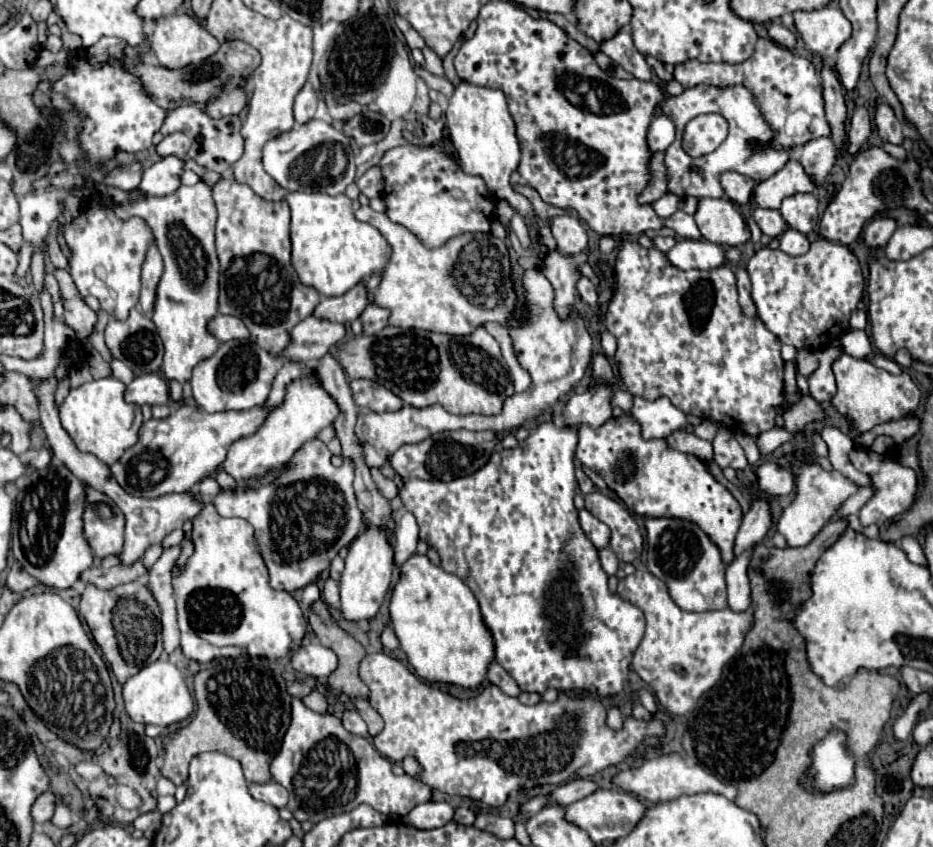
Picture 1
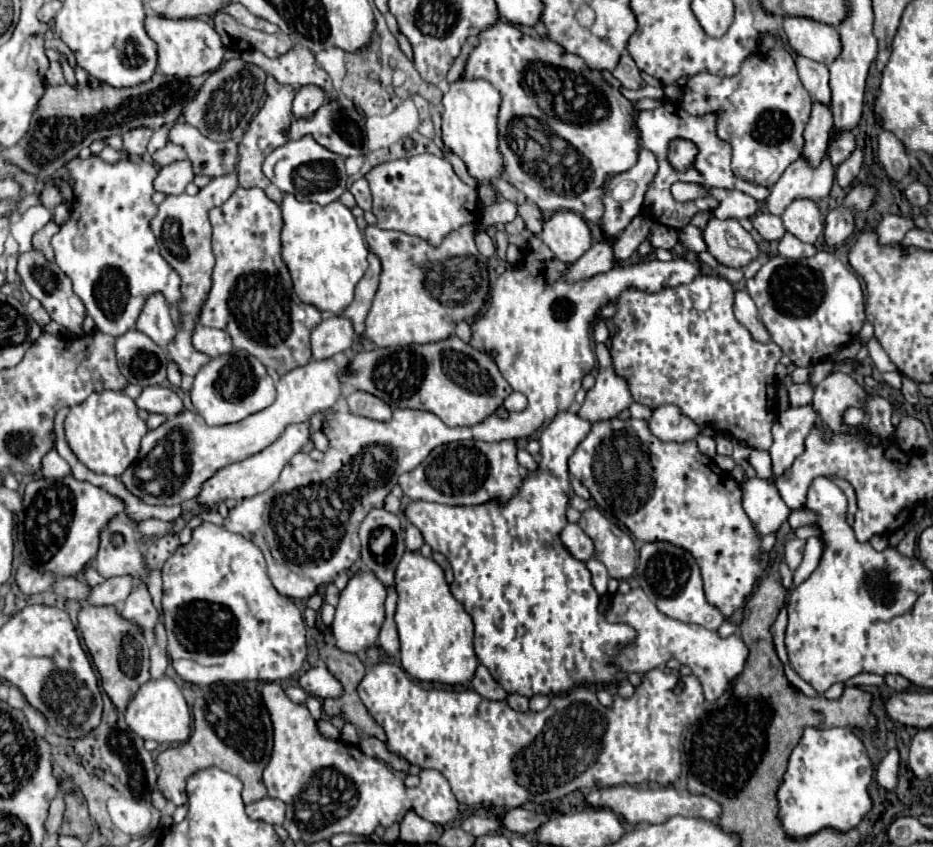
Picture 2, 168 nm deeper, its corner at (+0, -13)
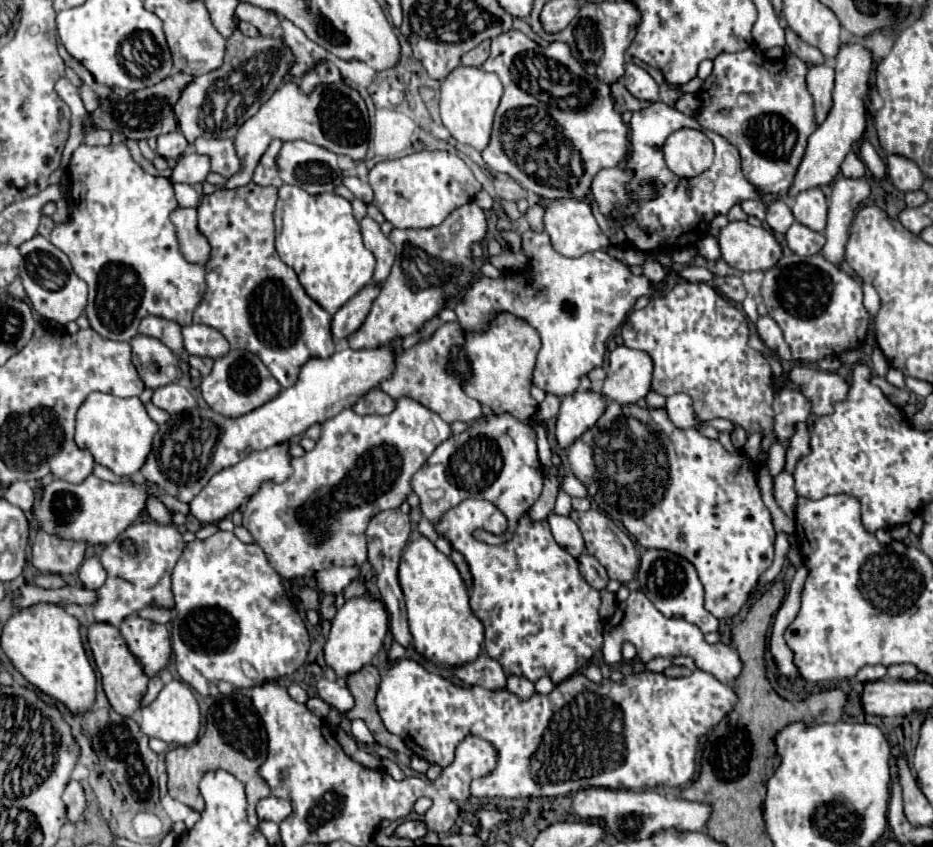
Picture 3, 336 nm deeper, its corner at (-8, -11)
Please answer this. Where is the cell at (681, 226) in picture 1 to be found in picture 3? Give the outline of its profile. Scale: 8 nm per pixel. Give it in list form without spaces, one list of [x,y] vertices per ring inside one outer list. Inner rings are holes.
[[[509,30],[491,40],[491,54],[483,70],[495,72],[505,88],[491,140],[481,152],[493,172],[509,174],[545,200],[585,198],[597,170],[619,166],[625,160],[627,126],[613,110],[609,86],[589,76],[573,60],[567,44],[553,42],[541,48],[523,32]]]

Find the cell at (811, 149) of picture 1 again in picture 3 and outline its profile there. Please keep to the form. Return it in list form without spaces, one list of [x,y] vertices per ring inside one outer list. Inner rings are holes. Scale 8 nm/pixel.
[[[827,62],[825,64],[813,64],[807,68],[807,90],[811,92],[813,102],[815,102],[817,124],[821,124],[825,120],[825,116],[829,114],[833,78],[835,78],[835,72]]]

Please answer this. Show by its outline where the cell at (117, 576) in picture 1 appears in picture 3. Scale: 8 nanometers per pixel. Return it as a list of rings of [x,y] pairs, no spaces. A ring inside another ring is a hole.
[[[39,574],[39,576],[35,576],[35,584],[41,586],[41,588],[61,588],[61,586],[65,586],[63,578],[57,576],[57,574]]]

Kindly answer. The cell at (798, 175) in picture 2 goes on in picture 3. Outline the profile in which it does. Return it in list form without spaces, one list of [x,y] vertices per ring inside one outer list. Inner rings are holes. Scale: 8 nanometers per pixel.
[[[843,44],[835,58],[835,88],[833,88],[833,106],[825,118],[825,122],[809,136],[809,144],[803,156],[803,162],[797,170],[795,182],[789,188],[789,196],[799,194],[801,190],[813,186],[825,186],[833,182],[839,172],[839,164],[849,154],[853,142],[857,142],[865,130],[865,94],[867,94],[867,78],[871,70],[871,52],[859,44]]]

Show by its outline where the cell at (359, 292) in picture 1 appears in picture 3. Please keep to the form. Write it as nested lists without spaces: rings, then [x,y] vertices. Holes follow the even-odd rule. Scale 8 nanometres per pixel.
[[[369,216],[359,220],[361,226],[361,234],[363,234],[363,244],[365,248],[369,248],[377,260],[375,266],[375,274],[373,274],[373,282],[385,282],[385,278],[389,276],[389,268],[395,262],[395,246],[393,242],[381,232],[379,224],[375,220],[371,220]]]

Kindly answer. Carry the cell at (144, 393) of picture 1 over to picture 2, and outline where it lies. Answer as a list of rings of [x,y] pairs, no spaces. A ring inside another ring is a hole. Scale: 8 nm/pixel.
[[[147,386],[143,388],[141,396],[135,400],[137,408],[147,410],[151,414],[179,414],[183,410],[183,402],[179,400],[179,396],[165,386]]]

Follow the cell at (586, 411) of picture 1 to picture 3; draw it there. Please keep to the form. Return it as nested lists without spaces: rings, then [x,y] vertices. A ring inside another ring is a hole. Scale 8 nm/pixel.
[[[617,346],[609,356],[609,374],[601,392],[619,404],[637,402],[651,390],[651,374],[653,360],[647,352]]]

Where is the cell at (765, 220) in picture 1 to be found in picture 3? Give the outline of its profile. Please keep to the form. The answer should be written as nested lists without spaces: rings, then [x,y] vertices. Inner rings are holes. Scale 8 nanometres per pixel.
[[[775,200],[775,202],[769,204],[765,220],[767,220],[767,224],[771,226],[773,232],[785,234],[789,230],[789,226],[795,222],[795,216],[793,216],[793,212],[787,206],[785,200]]]

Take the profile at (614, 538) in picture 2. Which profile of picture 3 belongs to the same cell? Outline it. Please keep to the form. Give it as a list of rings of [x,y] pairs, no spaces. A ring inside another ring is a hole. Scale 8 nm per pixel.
[[[571,510],[569,518],[579,526],[581,534],[583,534],[583,540],[585,540],[585,550],[599,560],[599,564],[607,570],[607,576],[611,580],[621,582],[621,584],[631,582],[635,572],[637,572],[639,558],[637,558],[637,552],[635,552],[635,544],[627,536],[627,532],[623,528],[619,528],[611,518],[607,518],[605,514],[601,514],[597,510],[587,510],[587,512]]]

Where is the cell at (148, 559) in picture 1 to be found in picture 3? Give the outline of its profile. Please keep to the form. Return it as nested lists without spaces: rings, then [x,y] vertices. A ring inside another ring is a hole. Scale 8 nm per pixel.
[[[131,614],[123,620],[119,632],[125,638],[131,654],[141,664],[145,676],[161,676],[171,658],[171,636],[167,628]]]

